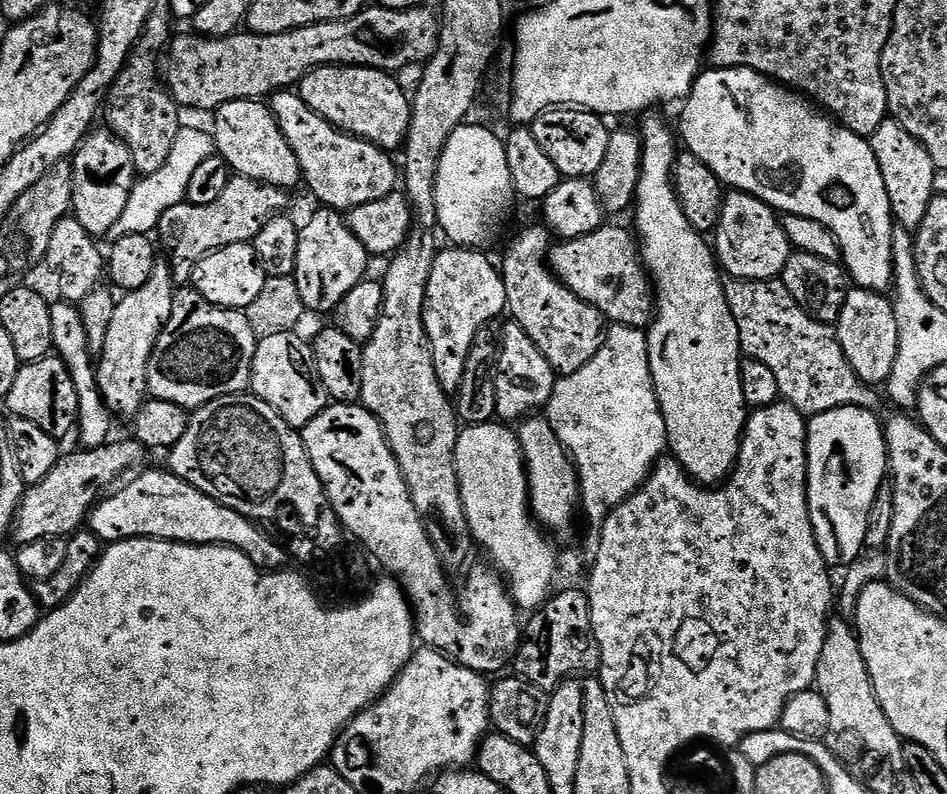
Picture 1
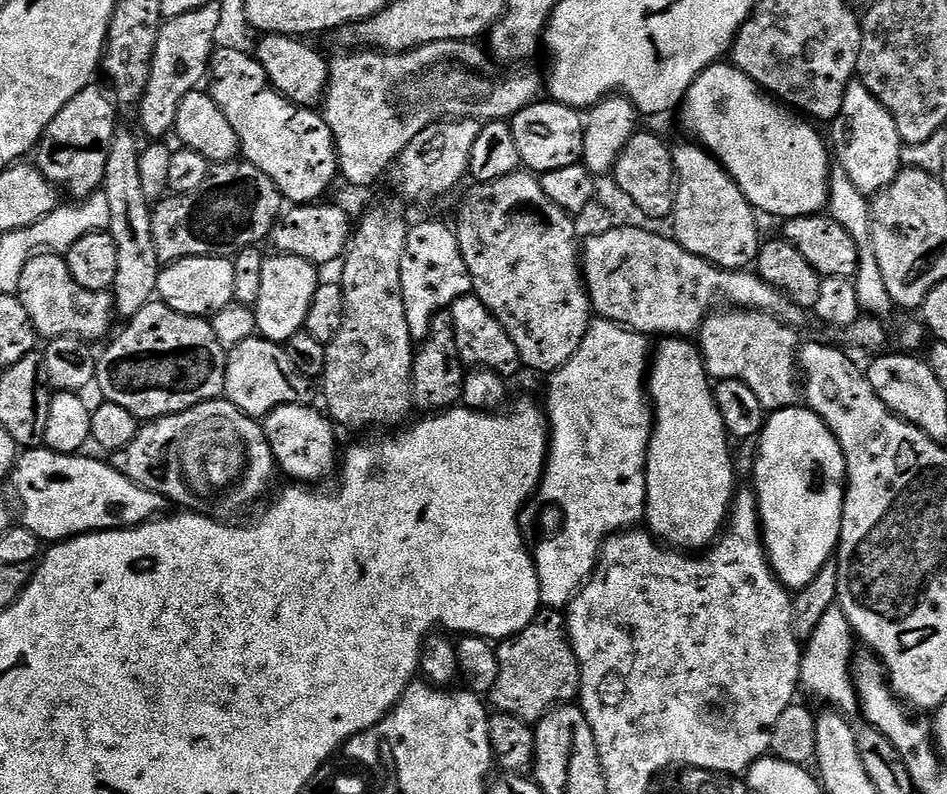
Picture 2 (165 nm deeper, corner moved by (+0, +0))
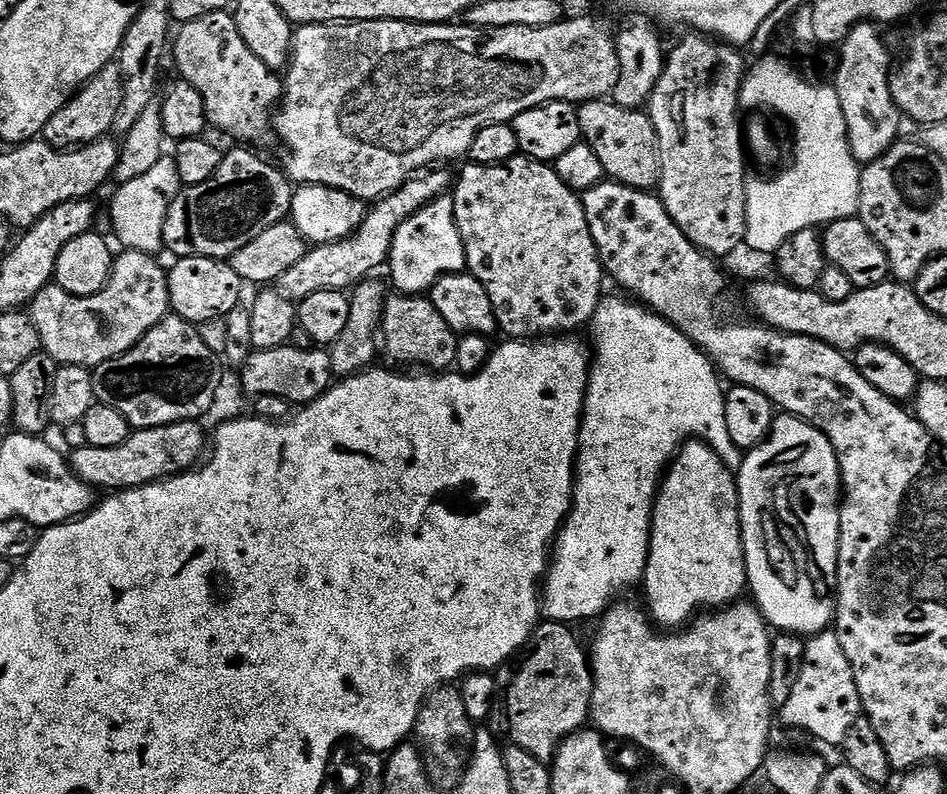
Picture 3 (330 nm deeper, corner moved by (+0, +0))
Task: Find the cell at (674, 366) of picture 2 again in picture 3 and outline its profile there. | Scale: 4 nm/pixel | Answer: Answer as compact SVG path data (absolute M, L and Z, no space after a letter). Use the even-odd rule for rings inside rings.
M695 438L687 440L676 453L669 469L664 474L664 479L660 485L659 492L656 493L656 503L652 505L652 541L648 544L648 561L646 562L646 570L642 581L642 589L644 588L644 596L648 599L646 603L647 611L650 613L651 619L661 627L676 630L681 626L687 625L697 614L703 613L705 610L719 610L727 608L729 604L735 604L741 599L740 596L745 595L748 588L748 571L746 570L746 562L744 561L744 539L740 533L740 489L738 487L737 477L734 475L733 469L727 468L722 462L722 458L712 445Z

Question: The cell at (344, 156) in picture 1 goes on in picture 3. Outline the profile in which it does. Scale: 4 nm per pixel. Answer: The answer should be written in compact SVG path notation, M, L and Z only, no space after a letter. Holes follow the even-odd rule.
M231 11L211 12L202 18L183 21L179 25L180 33L174 36L174 56L176 52L176 68L179 75L198 94L202 96L202 102L206 108L209 125L221 128L228 136L233 136L236 142L248 142L244 140L260 140L267 132L270 132L270 112L268 108L275 109L280 103L282 95L282 80L279 75L246 42L242 42L242 34L238 34L235 15Z

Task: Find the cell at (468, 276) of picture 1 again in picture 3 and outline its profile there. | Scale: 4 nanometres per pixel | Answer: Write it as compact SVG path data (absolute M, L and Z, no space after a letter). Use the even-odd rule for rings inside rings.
M445 194L436 200L431 200L426 207L418 210L394 234L392 249L388 255L386 272L392 275L392 284L397 293L406 296L418 296L431 293L434 285L444 276L467 269L466 250L462 246L462 234L458 234L458 222L454 218L454 202L451 195Z

